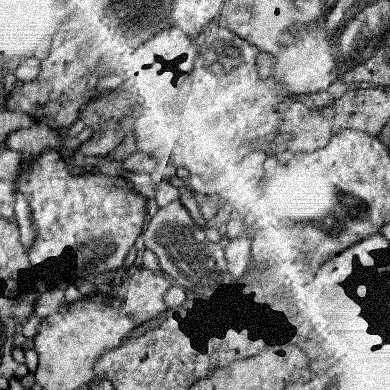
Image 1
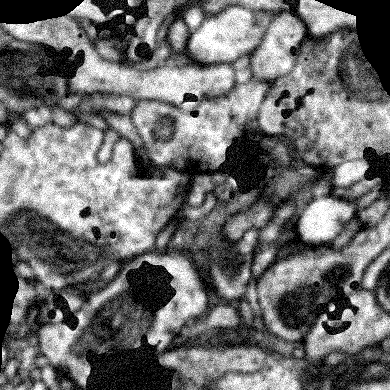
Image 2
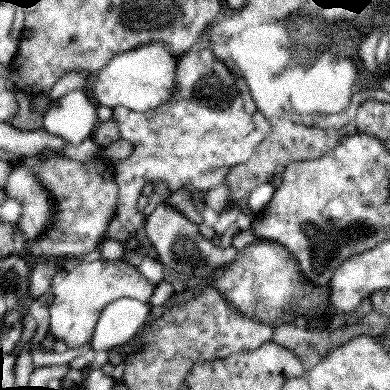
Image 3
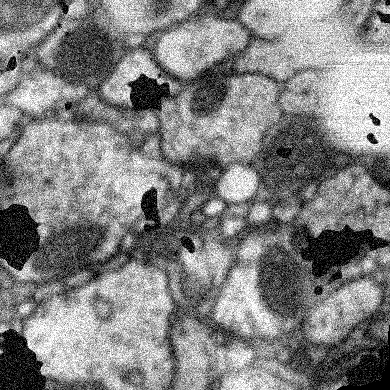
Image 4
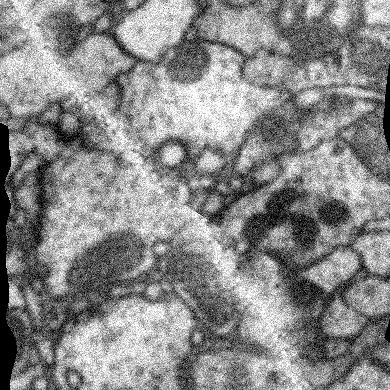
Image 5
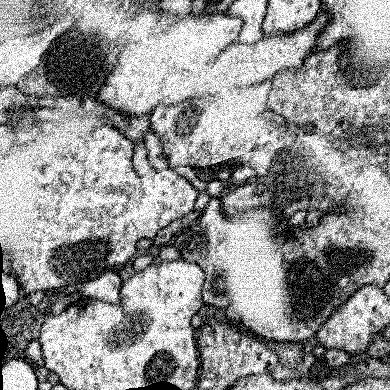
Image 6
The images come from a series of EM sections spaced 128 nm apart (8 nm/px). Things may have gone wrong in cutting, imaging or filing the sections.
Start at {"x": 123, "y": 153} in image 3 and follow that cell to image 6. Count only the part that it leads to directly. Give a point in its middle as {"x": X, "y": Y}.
{"x": 155, "y": 150}

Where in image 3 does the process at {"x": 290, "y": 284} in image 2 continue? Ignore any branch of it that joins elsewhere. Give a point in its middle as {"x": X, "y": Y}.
{"x": 329, "y": 209}

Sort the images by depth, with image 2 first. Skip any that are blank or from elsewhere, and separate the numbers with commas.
2, 6, 4, 5, 1, 3

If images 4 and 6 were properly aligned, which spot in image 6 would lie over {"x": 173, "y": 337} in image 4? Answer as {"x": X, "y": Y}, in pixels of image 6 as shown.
{"x": 196, "y": 338}

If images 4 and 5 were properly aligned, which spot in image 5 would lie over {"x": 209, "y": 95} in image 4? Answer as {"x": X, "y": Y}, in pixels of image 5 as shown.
{"x": 183, "y": 71}

